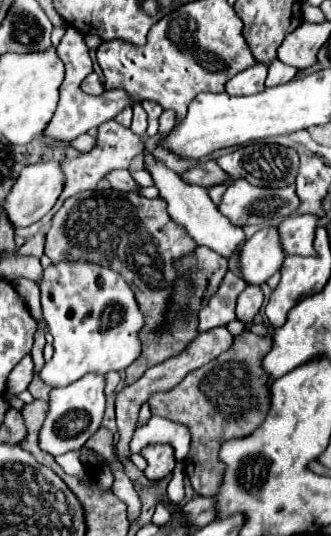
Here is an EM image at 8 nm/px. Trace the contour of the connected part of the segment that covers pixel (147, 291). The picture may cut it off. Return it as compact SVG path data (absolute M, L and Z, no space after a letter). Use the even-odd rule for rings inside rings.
M87 190L75 194L63 202L63 206L51 220L51 228L45 234L45 256L49 256L51 262L85 258L87 262L97 262L99 266L117 270L117 274L125 276L125 282L129 282L137 304L145 314L145 330L141 330L139 334L141 354L131 366L127 366L127 382L135 382L147 368L163 362L169 356L167 352L171 348L185 344L187 332L191 332L191 324L197 324L197 318L193 318L189 326L179 328L177 332L173 332L173 336L155 338L151 334L151 330L157 326L157 310L167 308L165 302L171 292L165 292L165 288L169 288L175 278L175 272L171 268L173 258L179 258L193 248L195 242L189 238L189 234L185 234L185 230L181 230L181 226L177 226L177 222L173 222L173 218L169 218L167 206L161 198L149 200L131 192ZM177 338L185 340L175 344Z

